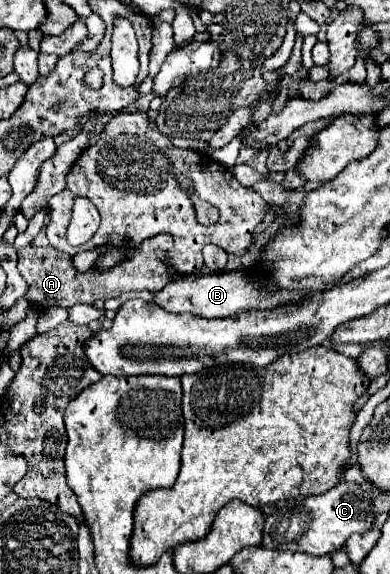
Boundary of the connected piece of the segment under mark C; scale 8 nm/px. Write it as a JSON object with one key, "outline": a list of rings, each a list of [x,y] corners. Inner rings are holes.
{"outline":[[[340,481],[330,491],[308,497],[302,507],[296,505],[292,511],[276,511],[274,515],[268,515],[262,529],[262,545],[268,549],[302,551],[316,557],[330,555],[340,549],[352,533],[372,529],[374,517],[372,497],[358,483]]]}

